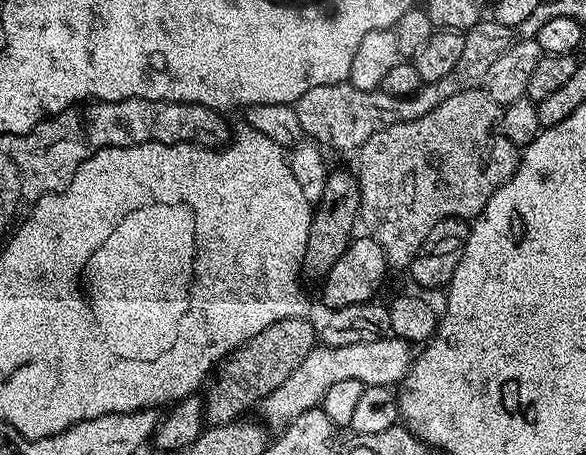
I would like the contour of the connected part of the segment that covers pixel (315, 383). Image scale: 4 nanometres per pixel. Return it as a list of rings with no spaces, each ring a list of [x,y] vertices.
[[[390,335],[378,342],[358,342],[355,346],[334,346],[325,348],[317,346],[302,358],[302,366],[278,386],[278,390],[260,399],[258,405],[259,419],[269,429],[283,430],[302,414],[317,407],[323,401],[326,390],[338,382],[346,382],[346,378],[354,378],[354,382],[362,382],[366,386],[396,386],[412,368],[414,359],[413,345],[400,337]]]

